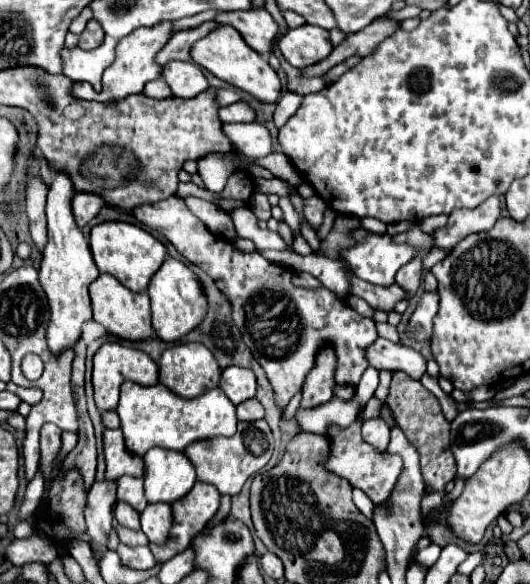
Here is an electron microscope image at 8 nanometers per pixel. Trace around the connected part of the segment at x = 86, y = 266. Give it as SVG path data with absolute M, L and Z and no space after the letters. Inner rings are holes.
M56 172L54 182L48 190L48 204L46 204L48 244L44 248L44 258L42 258L42 266L38 274L40 286L44 288L46 298L48 298L50 320L46 328L46 342L48 342L52 356L60 356L62 352L74 348L74 344L80 340L82 324L92 318L88 286L100 274L90 254L88 240L84 238L84 234L74 222L72 208L70 208L72 196L74 196L74 188L72 188L70 178L64 172Z

